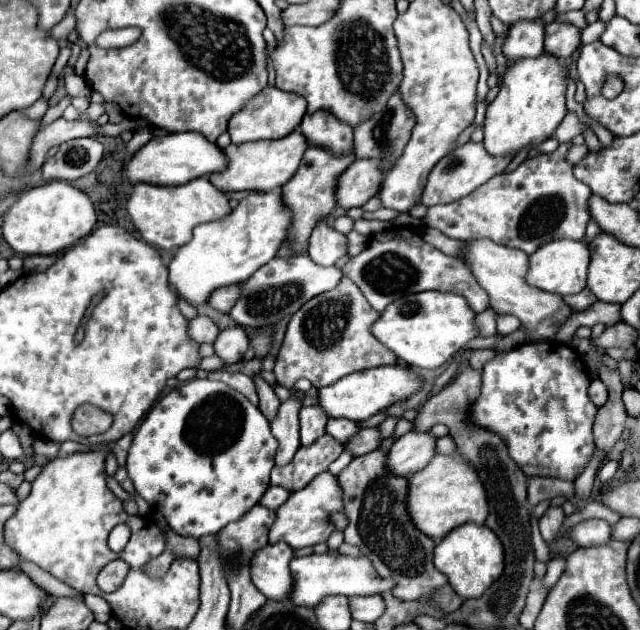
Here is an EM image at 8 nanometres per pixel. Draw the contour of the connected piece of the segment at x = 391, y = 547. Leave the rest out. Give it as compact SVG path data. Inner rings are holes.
M375 449L373 453L355 457L337 475L337 483L343 491L343 507L349 517L345 541L357 545L381 575L397 579L397 587L391 591L393 597L401 601L421 601L447 585L445 575L433 567L433 539L421 535L413 523L409 523L409 515L405 511L407 479L393 479L393 475L385 475L385 451Z

